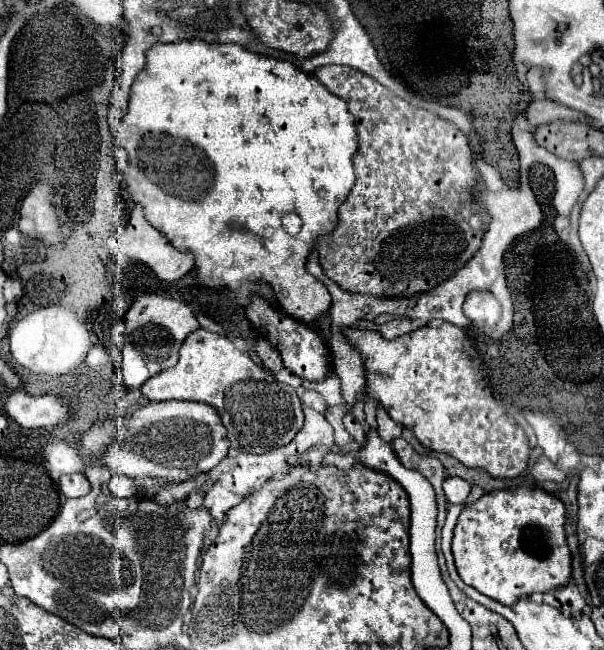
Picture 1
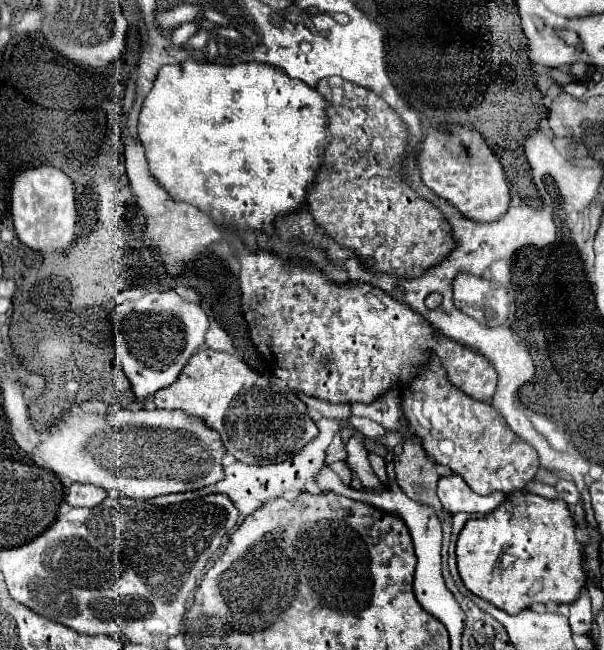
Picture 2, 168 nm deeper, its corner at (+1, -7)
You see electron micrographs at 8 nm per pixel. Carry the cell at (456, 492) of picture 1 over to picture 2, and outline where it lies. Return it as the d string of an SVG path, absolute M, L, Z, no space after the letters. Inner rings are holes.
M454 473L440 479L438 497L446 513L490 513L506 499L504 493L490 493L486 497L478 495L468 487L468 483L460 475Z

